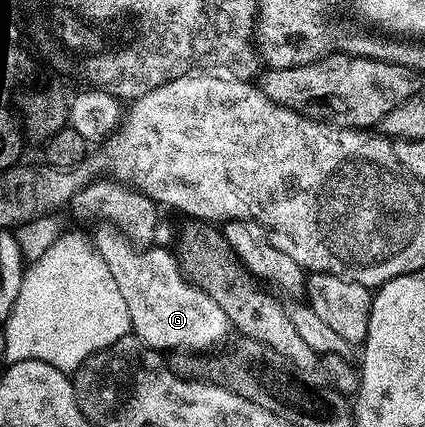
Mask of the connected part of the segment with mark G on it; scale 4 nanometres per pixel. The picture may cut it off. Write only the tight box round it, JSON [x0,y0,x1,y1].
[96,231,232,351]

